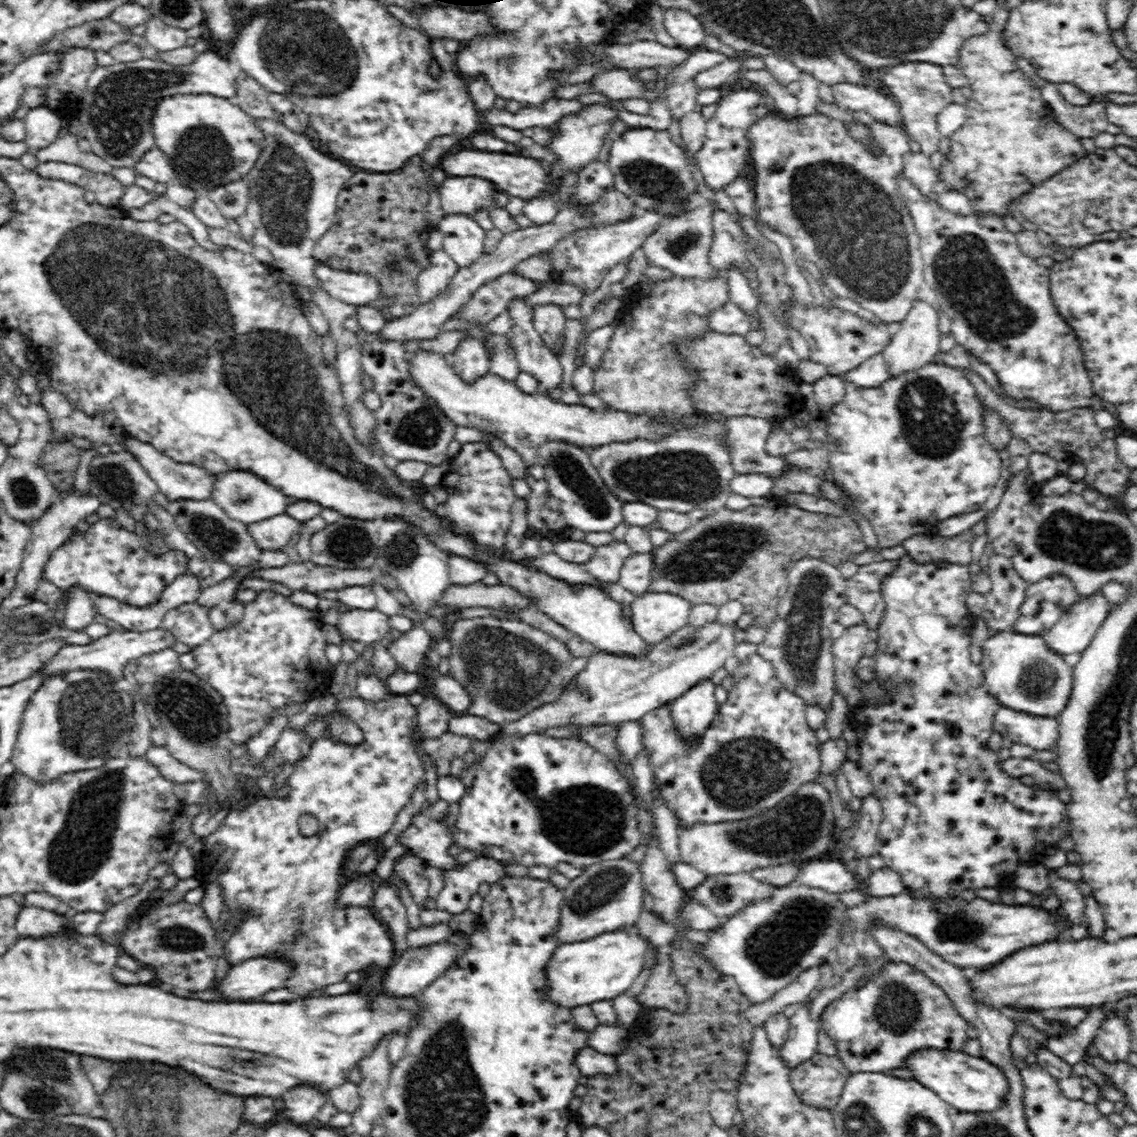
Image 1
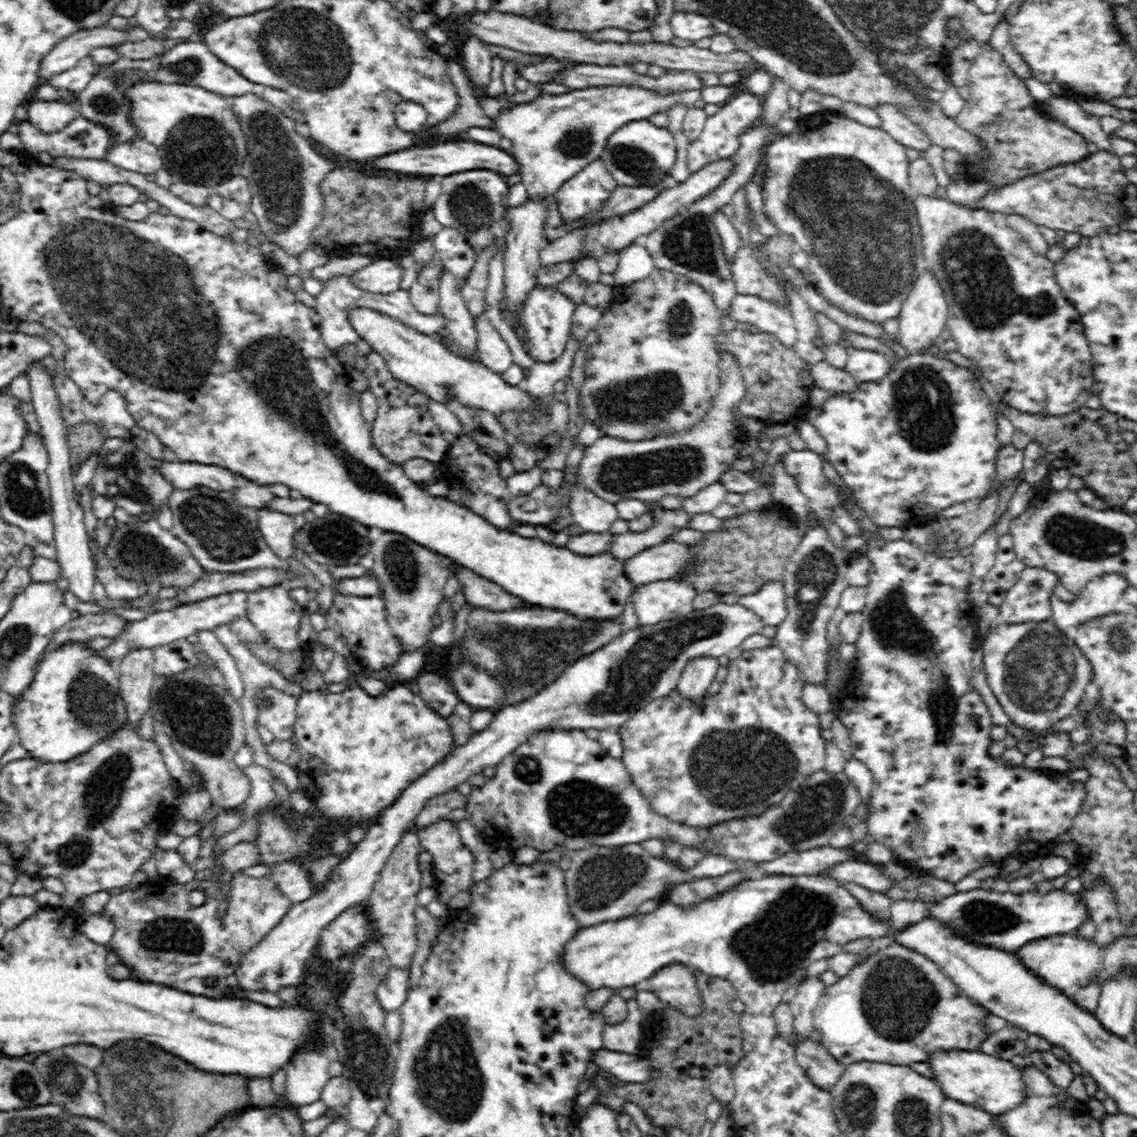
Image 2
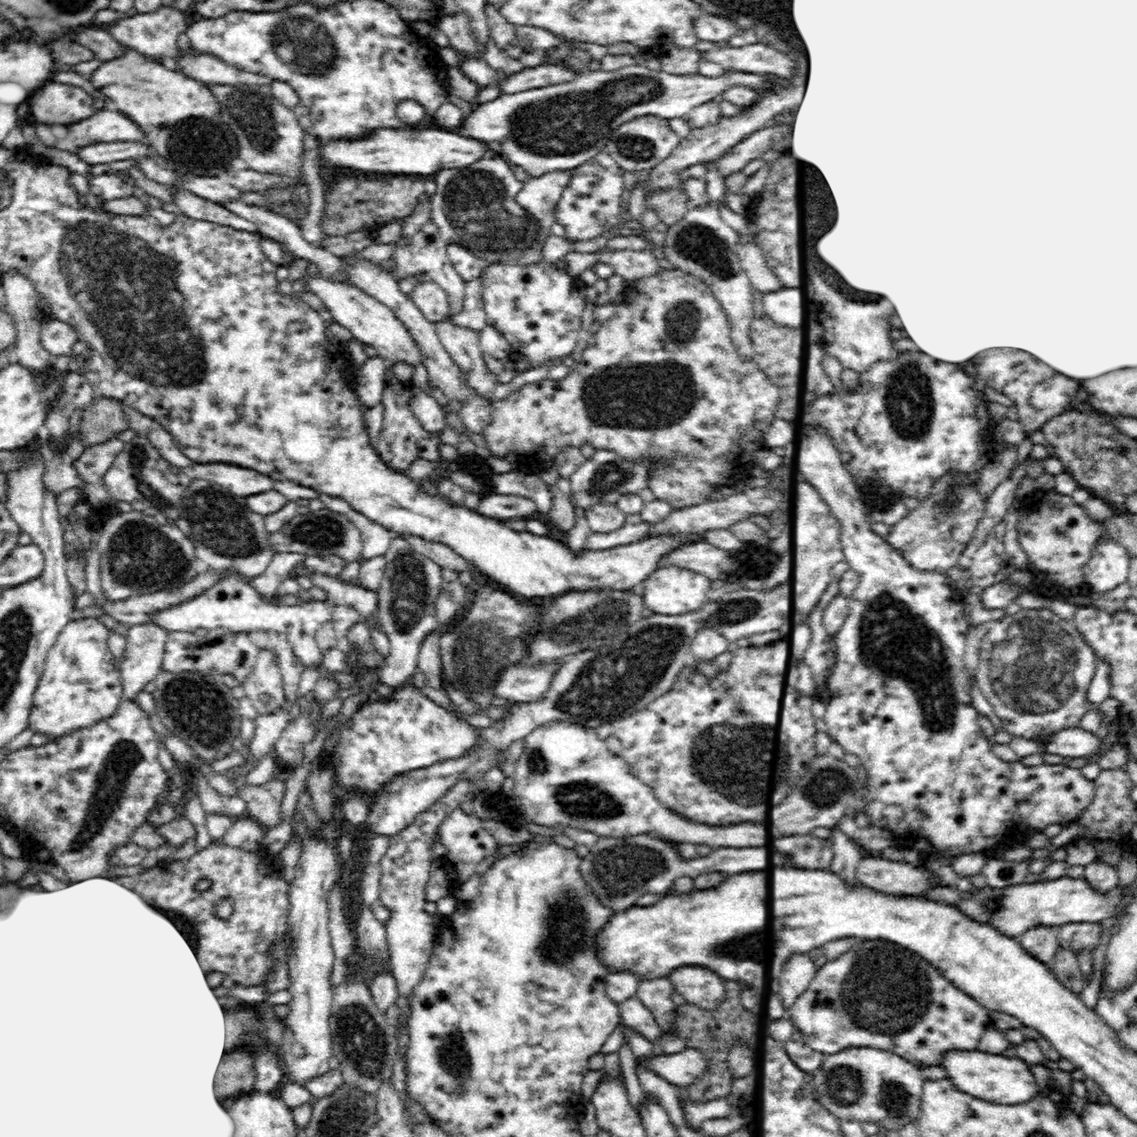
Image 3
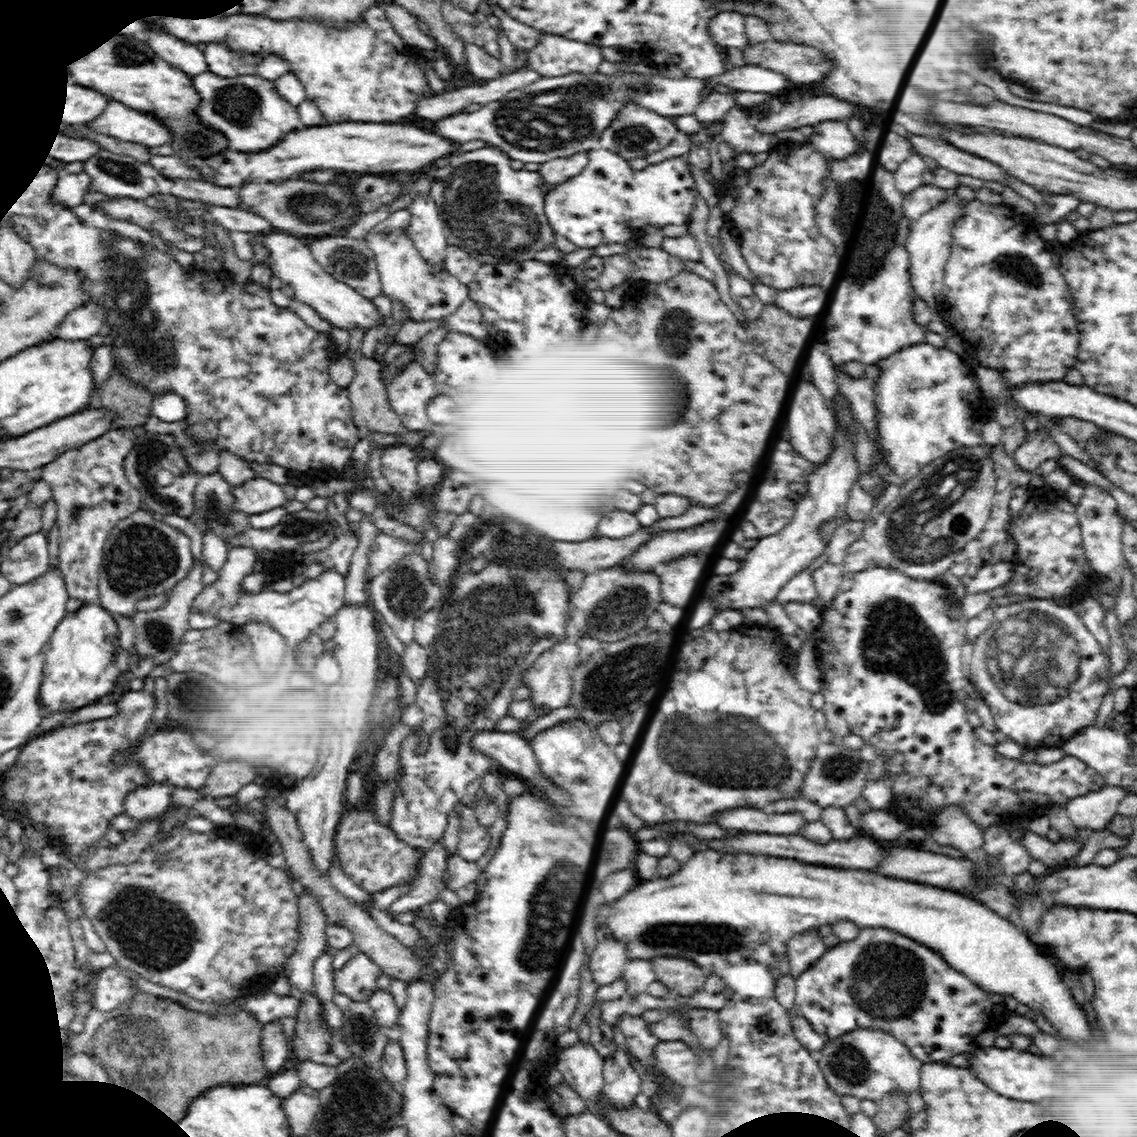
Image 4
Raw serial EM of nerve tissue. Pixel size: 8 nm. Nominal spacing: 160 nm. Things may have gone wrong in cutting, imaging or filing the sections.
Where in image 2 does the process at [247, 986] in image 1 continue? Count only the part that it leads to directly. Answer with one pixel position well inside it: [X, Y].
[603, 691]

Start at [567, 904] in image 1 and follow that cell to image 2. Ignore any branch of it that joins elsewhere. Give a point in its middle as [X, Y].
[604, 884]

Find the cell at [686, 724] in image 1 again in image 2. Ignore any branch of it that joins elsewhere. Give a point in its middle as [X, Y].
[694, 683]

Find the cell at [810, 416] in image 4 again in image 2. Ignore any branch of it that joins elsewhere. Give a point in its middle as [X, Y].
[940, 802]

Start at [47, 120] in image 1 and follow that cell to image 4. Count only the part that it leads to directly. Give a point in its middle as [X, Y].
[71, 104]

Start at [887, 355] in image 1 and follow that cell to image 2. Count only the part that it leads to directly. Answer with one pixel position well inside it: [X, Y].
[924, 315]

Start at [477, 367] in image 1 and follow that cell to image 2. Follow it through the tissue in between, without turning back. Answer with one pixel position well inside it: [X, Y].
[461, 326]

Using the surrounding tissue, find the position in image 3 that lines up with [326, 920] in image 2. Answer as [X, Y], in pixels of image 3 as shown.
[329, 920]

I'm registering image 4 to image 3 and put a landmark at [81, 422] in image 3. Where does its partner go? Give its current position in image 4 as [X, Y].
[83, 423]

